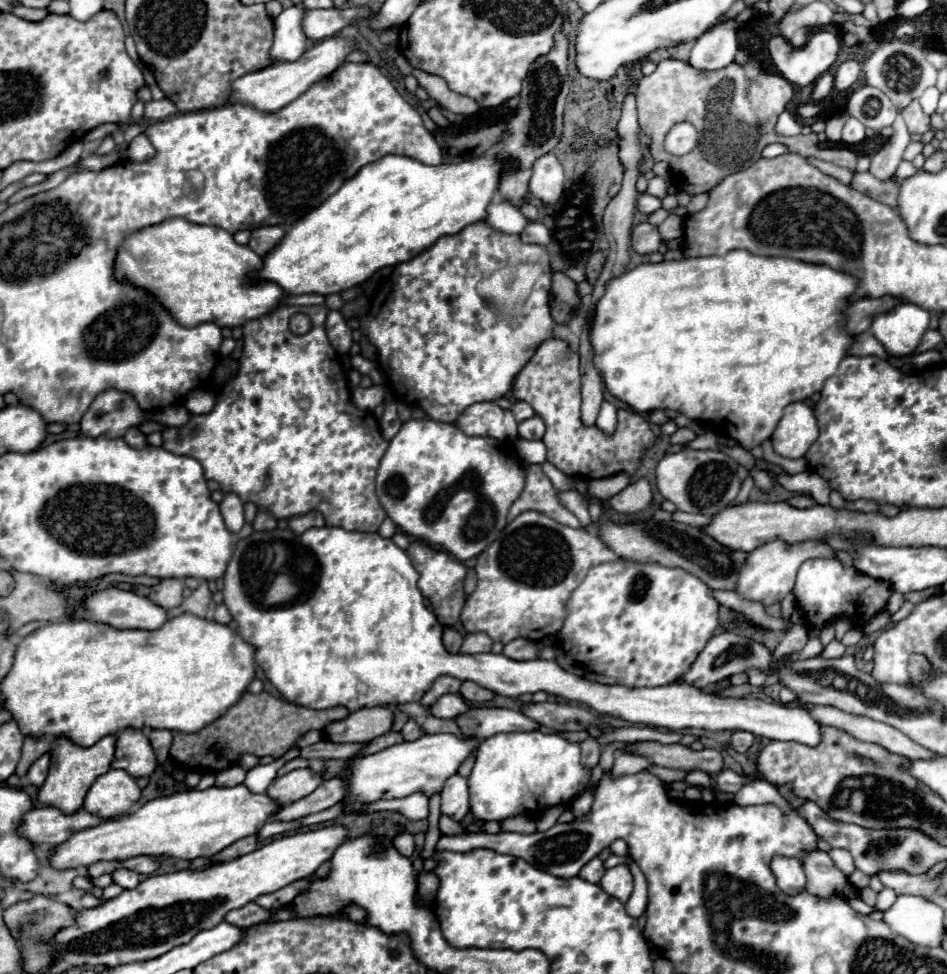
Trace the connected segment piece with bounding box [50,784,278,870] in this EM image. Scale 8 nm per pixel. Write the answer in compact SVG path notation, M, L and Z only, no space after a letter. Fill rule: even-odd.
M244 784L232 788L206 788L174 792L154 798L130 814L104 820L94 828L72 834L54 848L50 864L56 870L86 868L100 860L128 860L140 854L174 856L184 860L212 858L236 840L256 834L260 826L278 810L266 794L254 794Z

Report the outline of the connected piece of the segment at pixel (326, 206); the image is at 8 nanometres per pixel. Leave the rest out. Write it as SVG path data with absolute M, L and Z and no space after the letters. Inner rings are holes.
M384 156L362 166L356 176L346 180L336 194L326 198L318 208L288 226L284 238L262 256L262 268L254 272L260 282L274 282L286 294L336 294L366 282L374 272L386 266L412 260L430 248L440 236L456 234L464 226L486 218L486 208L498 190L498 178L504 166L490 158L462 160L458 164L426 166L406 156Z

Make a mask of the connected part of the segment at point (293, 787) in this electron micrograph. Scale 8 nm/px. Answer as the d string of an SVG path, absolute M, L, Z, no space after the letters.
M300 768L300 770L292 770L282 778L276 778L270 788L266 790L266 794L280 806L292 804L308 794L312 794L320 784L322 784L322 776L318 776L316 772L312 772L310 768Z

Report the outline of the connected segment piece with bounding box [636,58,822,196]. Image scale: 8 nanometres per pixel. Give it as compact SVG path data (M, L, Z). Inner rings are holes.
M750 58L746 64L738 64L732 62L730 66L714 72L714 74L706 74L700 72L696 68L692 68L688 62L680 62L680 60L660 60L656 64L656 70L650 76L644 76L638 84L636 90L636 104L638 104L638 122L640 128L646 136L652 138L652 146L650 146L650 154L654 160L664 160L670 164L672 172L678 176L684 176L686 180L674 180L674 186L682 192L688 192L690 196L694 194L702 194L712 190L724 176L738 172L746 166L750 166L752 162L762 158L762 150L768 144L780 142L786 144L792 152L800 154L800 156L822 156L822 150L818 146L818 138L816 136L780 136L774 126L778 116L786 110L786 104L792 100L794 96L794 88L792 84L774 72L768 72L762 68L762 64L756 58ZM678 122L690 122L694 124L694 128L698 130L698 146L684 154L684 156L672 156L662 148L662 140L666 136L666 132L678 124Z

